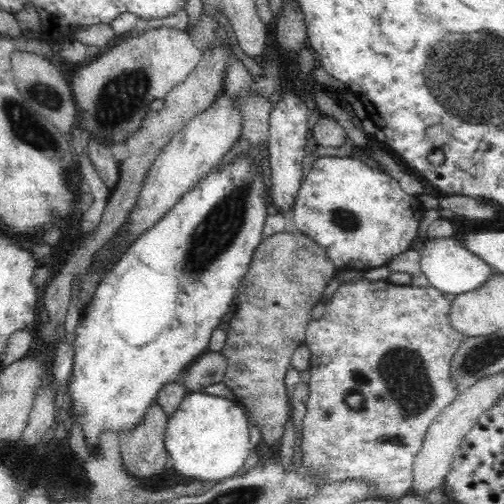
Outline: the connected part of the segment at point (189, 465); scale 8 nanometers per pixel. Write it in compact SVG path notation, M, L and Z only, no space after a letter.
M199 391L187 392L178 408L170 416L166 426L165 449L172 458L172 468L178 478L182 480L214 480L222 482L235 476L236 472L244 466L244 462L254 446L250 444L250 425L236 400L228 400L219 396L210 396Z

